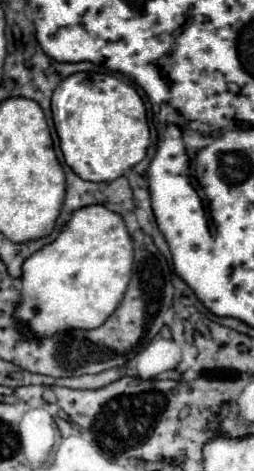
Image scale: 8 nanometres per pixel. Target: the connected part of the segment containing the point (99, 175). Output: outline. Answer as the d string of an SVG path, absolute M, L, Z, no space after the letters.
M70 75L54 89L52 113L64 161L86 181L114 181L146 155L150 135L144 103L134 87L112 75Z

